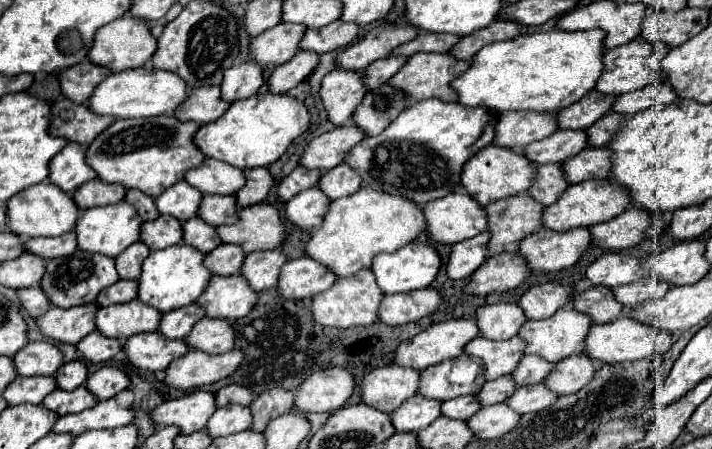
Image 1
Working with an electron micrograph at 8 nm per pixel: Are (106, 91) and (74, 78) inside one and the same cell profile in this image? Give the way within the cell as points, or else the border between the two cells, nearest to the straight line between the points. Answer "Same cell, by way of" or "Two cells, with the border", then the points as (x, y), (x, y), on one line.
Two cells, with the border (85, 104), (85, 102), (88, 101), (88, 99), (91, 97), (91, 94), (93, 94), (94, 89), (111, 73)

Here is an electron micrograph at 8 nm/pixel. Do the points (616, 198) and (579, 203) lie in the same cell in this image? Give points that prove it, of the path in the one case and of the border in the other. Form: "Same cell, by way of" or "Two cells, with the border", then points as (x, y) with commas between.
Same cell, by way of (596, 197)

